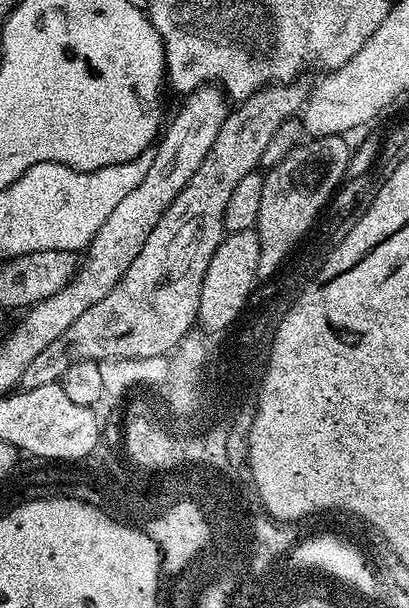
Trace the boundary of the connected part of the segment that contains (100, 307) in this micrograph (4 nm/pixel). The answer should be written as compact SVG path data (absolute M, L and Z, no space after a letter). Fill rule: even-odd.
M277 82L269 84L260 92L255 92L250 98L241 101L228 113L228 117L222 122L222 130L218 130L218 138L214 138L214 146L210 146L210 154L202 158L202 166L198 166L194 178L186 182L182 194L170 202L166 214L158 218L158 226L150 230L150 238L138 250L134 262L130 262L130 270L122 274L118 286L102 298L102 302L96 302L62 334L60 340L50 342L46 350L42 350L34 357L34 362L26 366L22 374L19 387L27 390L38 386L50 386L57 383L63 377L64 371L78 360L94 360L103 362L106 360L134 360L153 358L155 355L163 356L171 353L179 345L180 341L189 335L188 332L197 323L200 314L200 299L202 298L202 284L206 278L206 270L210 270L210 262L216 257L216 251L226 235L224 219L226 218L226 206L230 202L230 193L246 174L257 171L261 166L260 159L264 151L272 144L276 131L303 109L308 101L309 85L301 82Z

